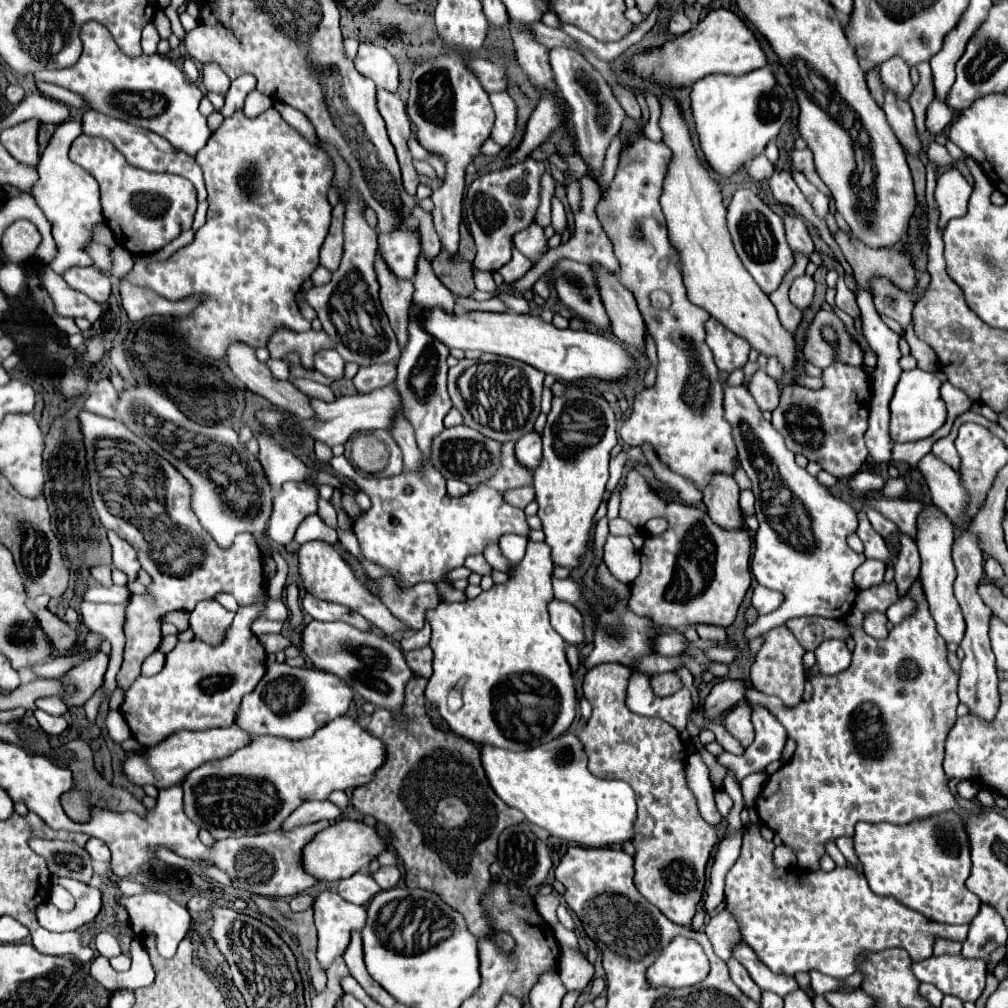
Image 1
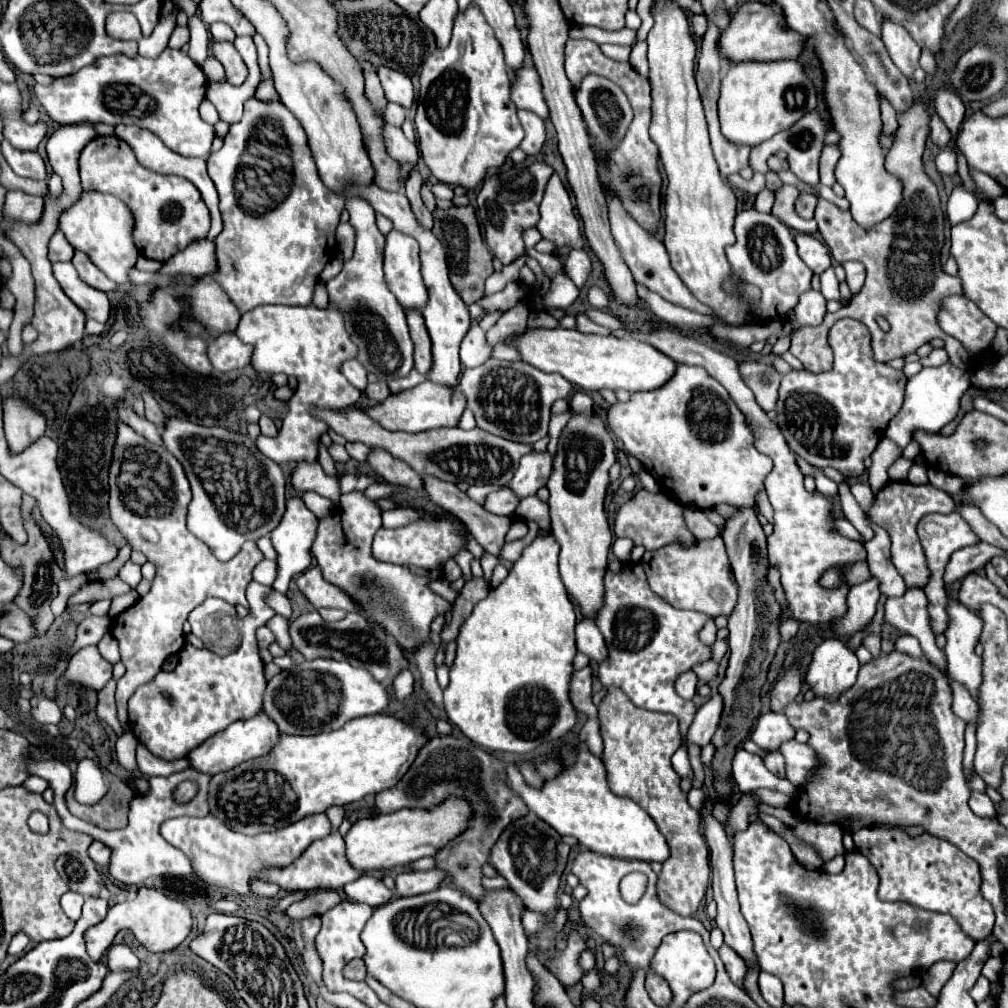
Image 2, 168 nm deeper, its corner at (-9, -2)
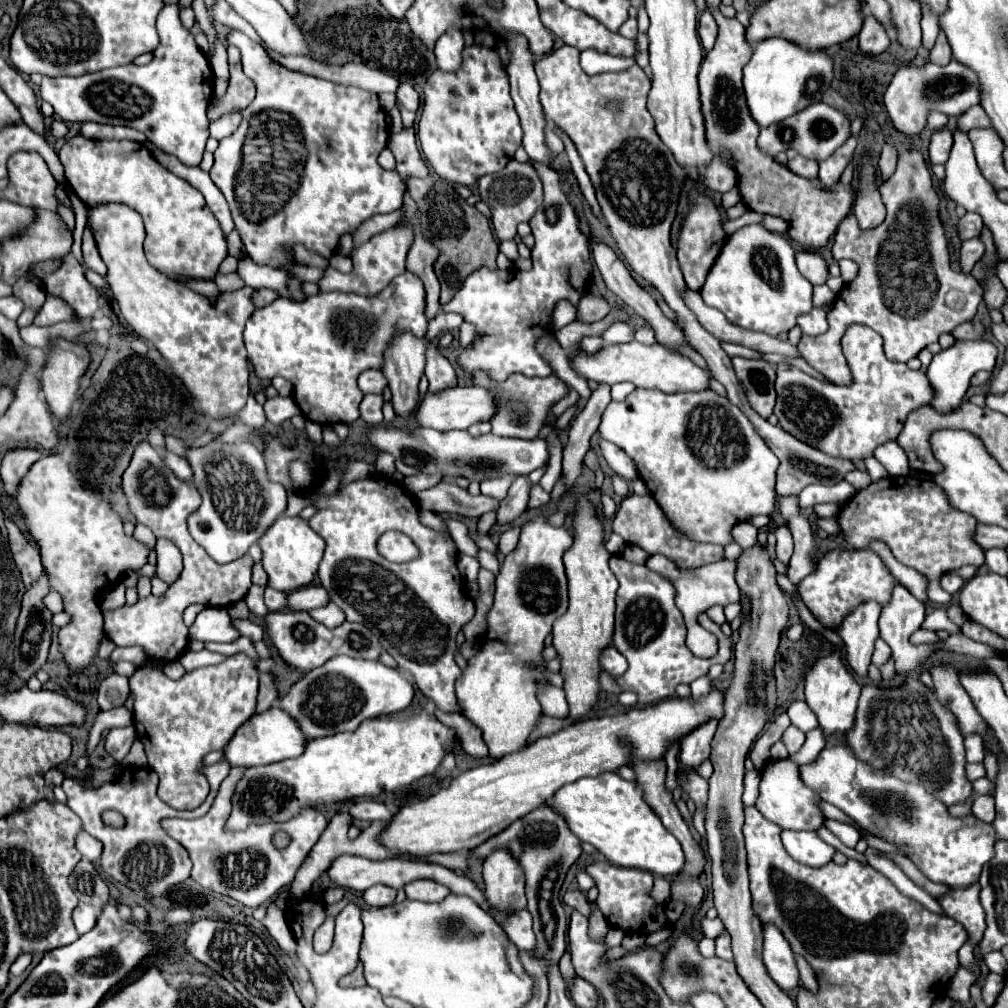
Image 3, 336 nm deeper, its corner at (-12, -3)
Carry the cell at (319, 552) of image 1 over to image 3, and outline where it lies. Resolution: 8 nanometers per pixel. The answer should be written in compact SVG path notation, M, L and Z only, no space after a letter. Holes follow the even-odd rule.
M309 584L307 588L299 588L295 594L289 594L289 608L291 610L315 610L323 604L329 604L327 590L321 584Z

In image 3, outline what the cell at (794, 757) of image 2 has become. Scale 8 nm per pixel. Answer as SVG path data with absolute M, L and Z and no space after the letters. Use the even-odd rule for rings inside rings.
M841 744L825 746L813 762L799 764L799 778L825 802L841 808L871 834L887 842L905 844L903 852L909 854L917 868L933 882L969 886L979 880L983 864L993 858L995 830L991 824L985 824L975 816L951 818L947 806L935 800L921 784L901 782L895 776L887 776L885 772L859 762L851 748Z

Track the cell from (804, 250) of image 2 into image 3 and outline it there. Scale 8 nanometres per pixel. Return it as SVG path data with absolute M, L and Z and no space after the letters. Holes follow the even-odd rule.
M801 250L797 252L797 268L811 284L823 284L829 278L829 268L821 252Z

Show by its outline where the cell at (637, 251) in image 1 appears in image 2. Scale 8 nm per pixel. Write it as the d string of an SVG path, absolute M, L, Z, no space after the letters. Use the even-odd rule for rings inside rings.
M678 365L676 375L664 387L646 393L632 393L626 403L610 405L606 423L608 431L620 439L626 451L656 479L660 491L690 509L716 507L718 503L754 507L756 495L764 489L764 477L772 471L772 459L756 449L754 435L746 425L742 411L730 399L728 391L724 391L724 387L720 387L720 383L702 367Z

